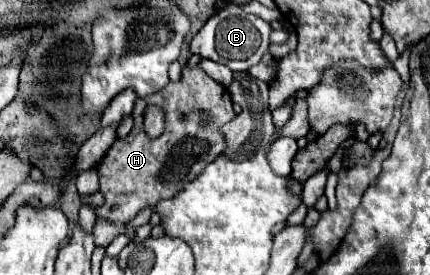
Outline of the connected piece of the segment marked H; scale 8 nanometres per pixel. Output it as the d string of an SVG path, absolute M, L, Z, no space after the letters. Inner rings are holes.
M185 65L183 67L183 77L181 77L179 83L169 83L159 93L155 93L147 99L139 99L135 103L135 107L137 109L133 109L133 129L131 129L131 133L123 141L115 141L111 145L111 149L107 151L107 155L97 165L99 183L101 183L99 191L105 195L105 205L97 209L97 215L103 217L103 219L109 219L113 223L125 223L125 221L133 219L141 209L145 209L145 207L155 209L161 199L171 199L177 193L181 193L181 189L187 183L191 183L199 173L203 173L203 169L219 153L223 153L227 149L227 141L225 141L225 135L221 133L221 127L235 117L231 95L227 91L227 87L213 81L199 65L195 65L195 67ZM151 103L165 111L165 131L155 139L151 139L143 129L143 113L145 113L147 105L151 105ZM201 111L209 113L211 121L207 125L201 125L201 119L203 119Z

